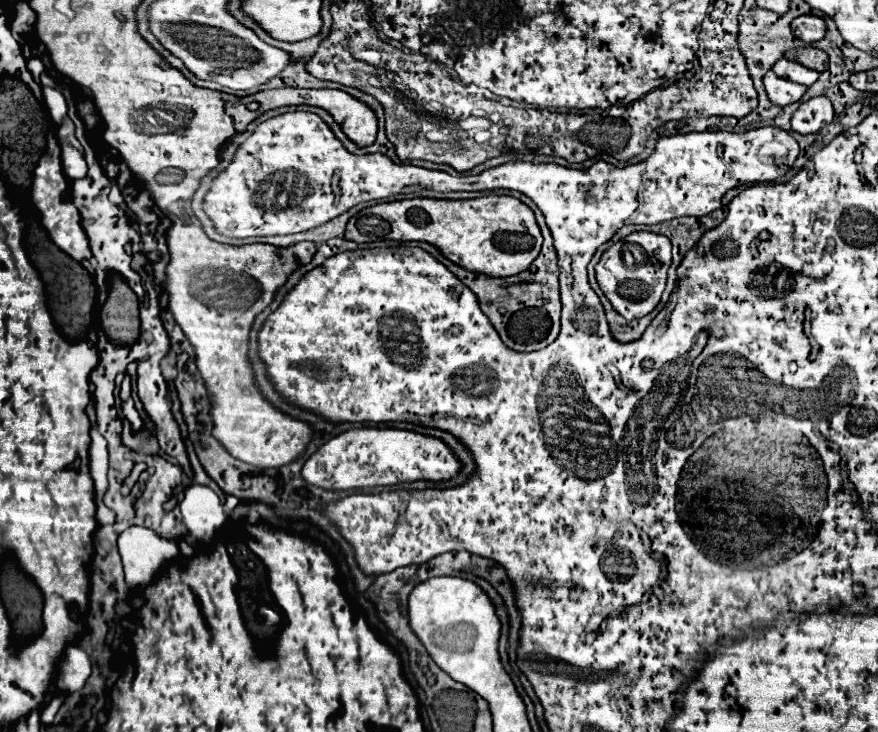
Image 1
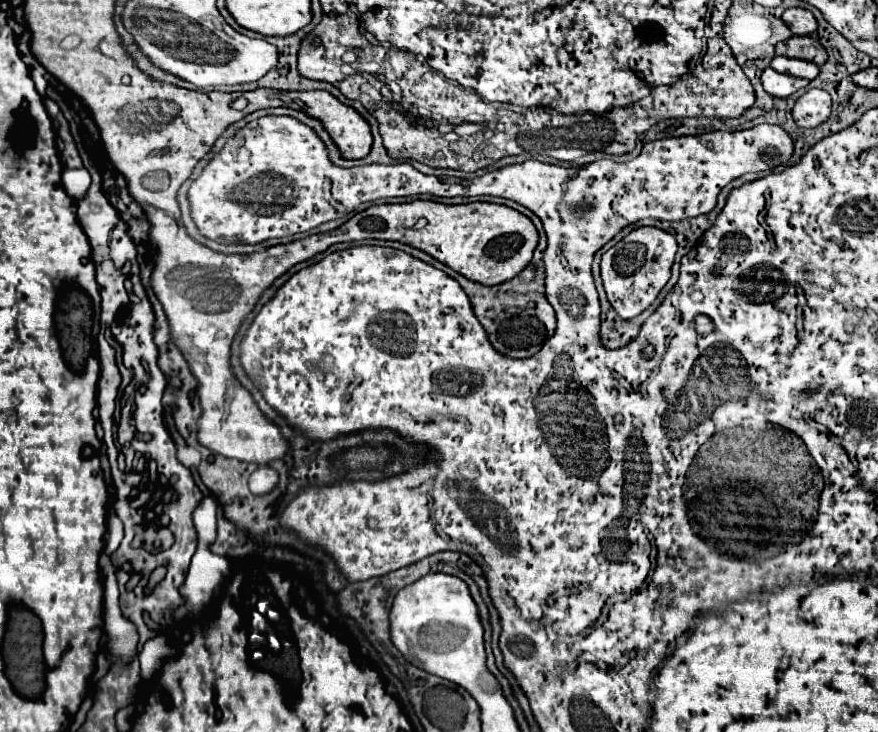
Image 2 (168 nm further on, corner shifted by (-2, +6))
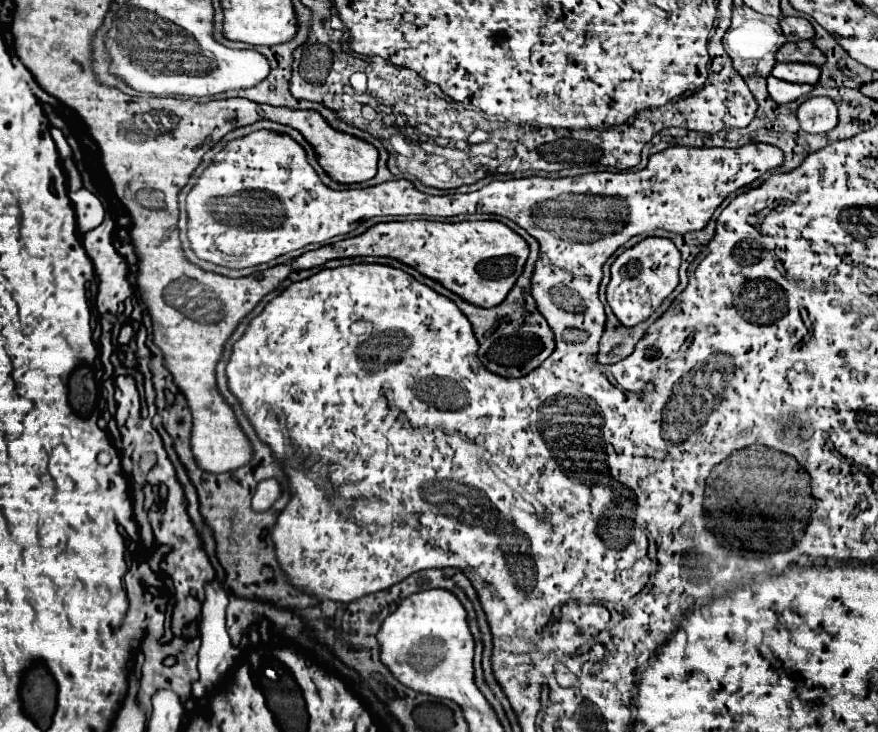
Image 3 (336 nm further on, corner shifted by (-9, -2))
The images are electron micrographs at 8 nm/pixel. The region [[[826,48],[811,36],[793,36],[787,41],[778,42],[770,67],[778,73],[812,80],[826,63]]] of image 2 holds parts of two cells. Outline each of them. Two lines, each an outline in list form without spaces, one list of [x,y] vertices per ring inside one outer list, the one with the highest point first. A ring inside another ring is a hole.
[[[793,36],[787,41],[778,42],[775,55],[804,59],[822,67],[828,59],[826,48],[811,36]]]
[[[775,55],[770,62],[770,67],[778,73],[785,73],[790,76],[812,80],[820,73],[816,64],[804,59],[796,59]]]

